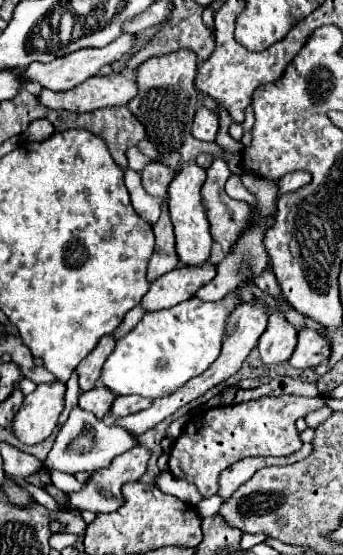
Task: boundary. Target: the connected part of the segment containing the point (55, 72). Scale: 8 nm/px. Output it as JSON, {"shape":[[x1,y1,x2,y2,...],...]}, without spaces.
{"shape":[[122,34,112,44,104,46,104,48,82,48,82,50,76,50,76,52,72,52,68,56,62,56,62,58,56,58,52,62,46,62,46,64,42,64,42,62,30,64,24,72,20,72,20,78,24,82,38,82,42,88,48,88,48,90,54,90,54,92,70,90,70,88,82,84,84,80,88,80,90,76,98,74,100,66,110,64,110,62,118,60,122,54,130,52,132,44,134,44,134,36,132,34]]}

